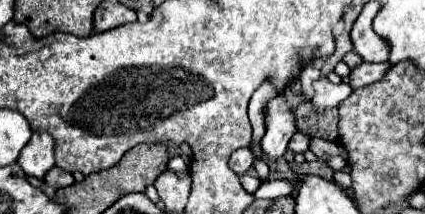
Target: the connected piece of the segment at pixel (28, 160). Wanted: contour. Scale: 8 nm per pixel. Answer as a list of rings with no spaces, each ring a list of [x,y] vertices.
[[[33,131],[33,137],[23,147],[17,163],[27,175],[43,179],[45,173],[55,167],[53,157],[53,137],[47,131]]]

